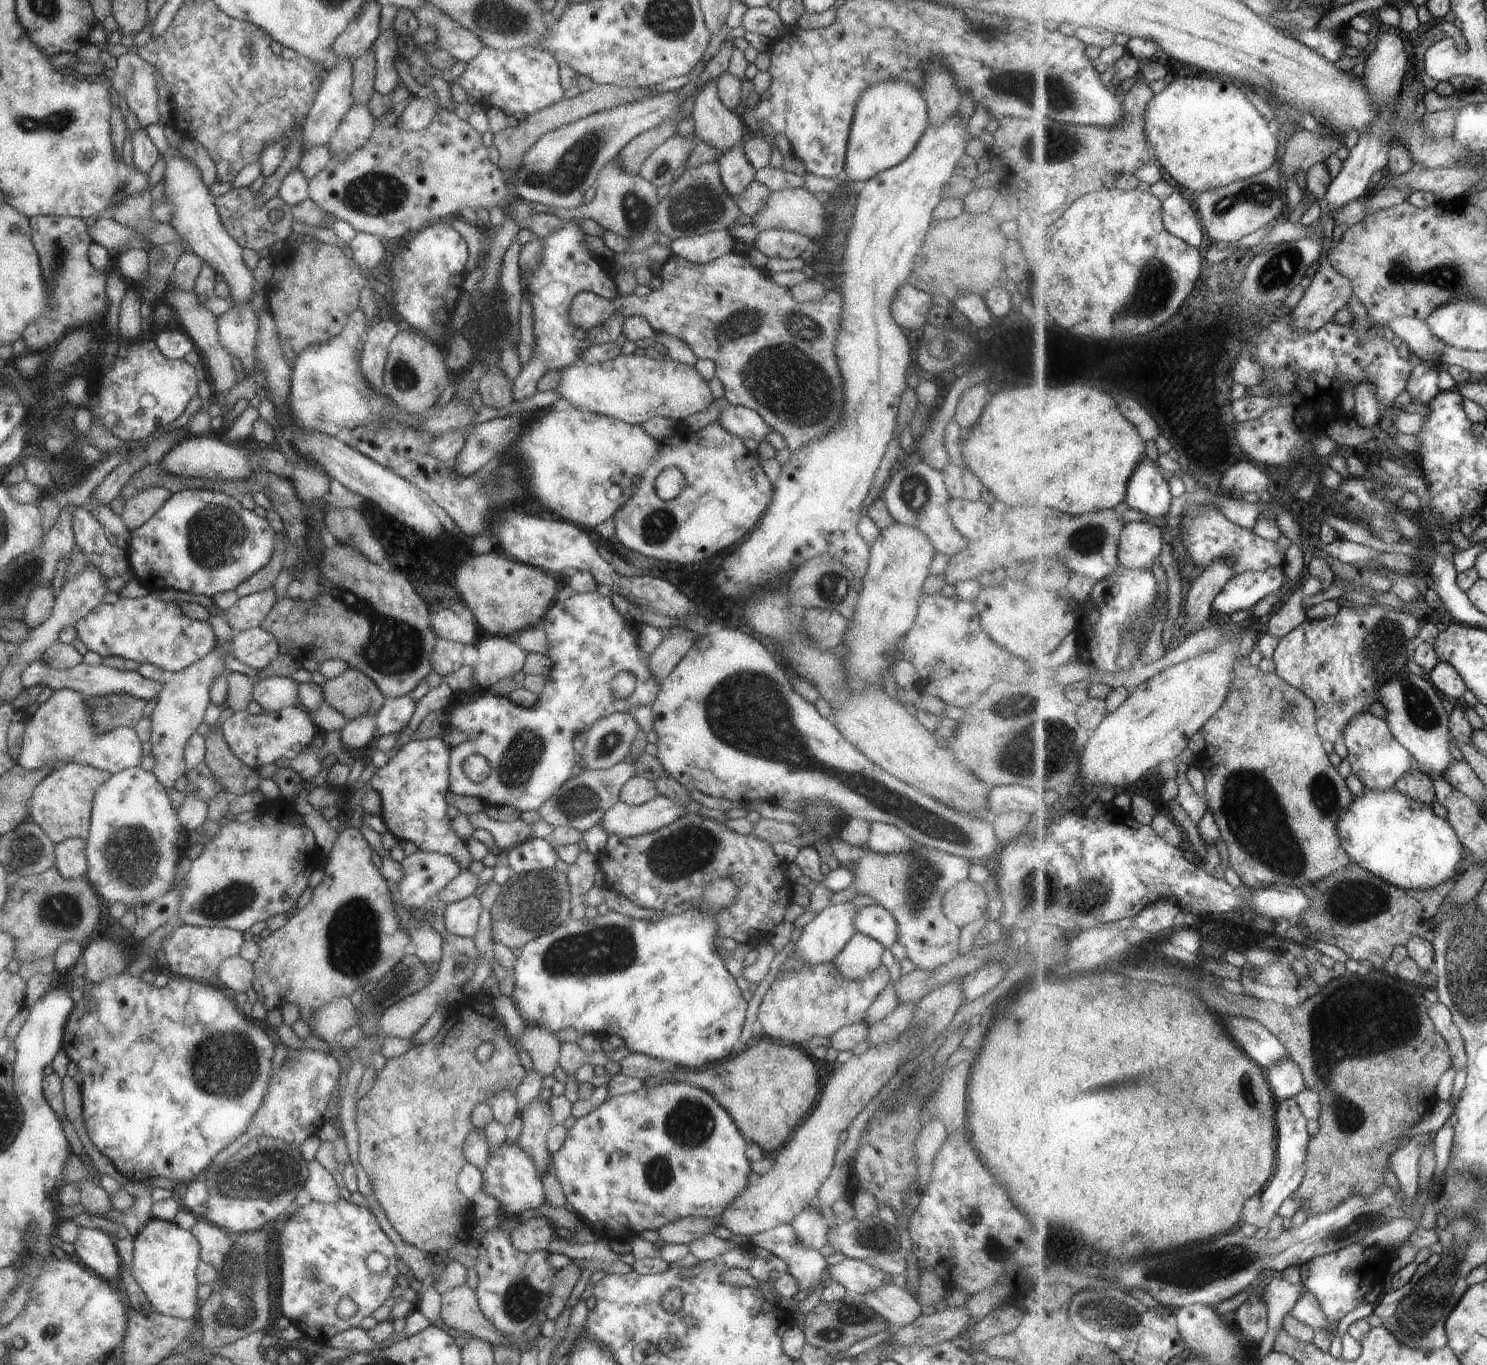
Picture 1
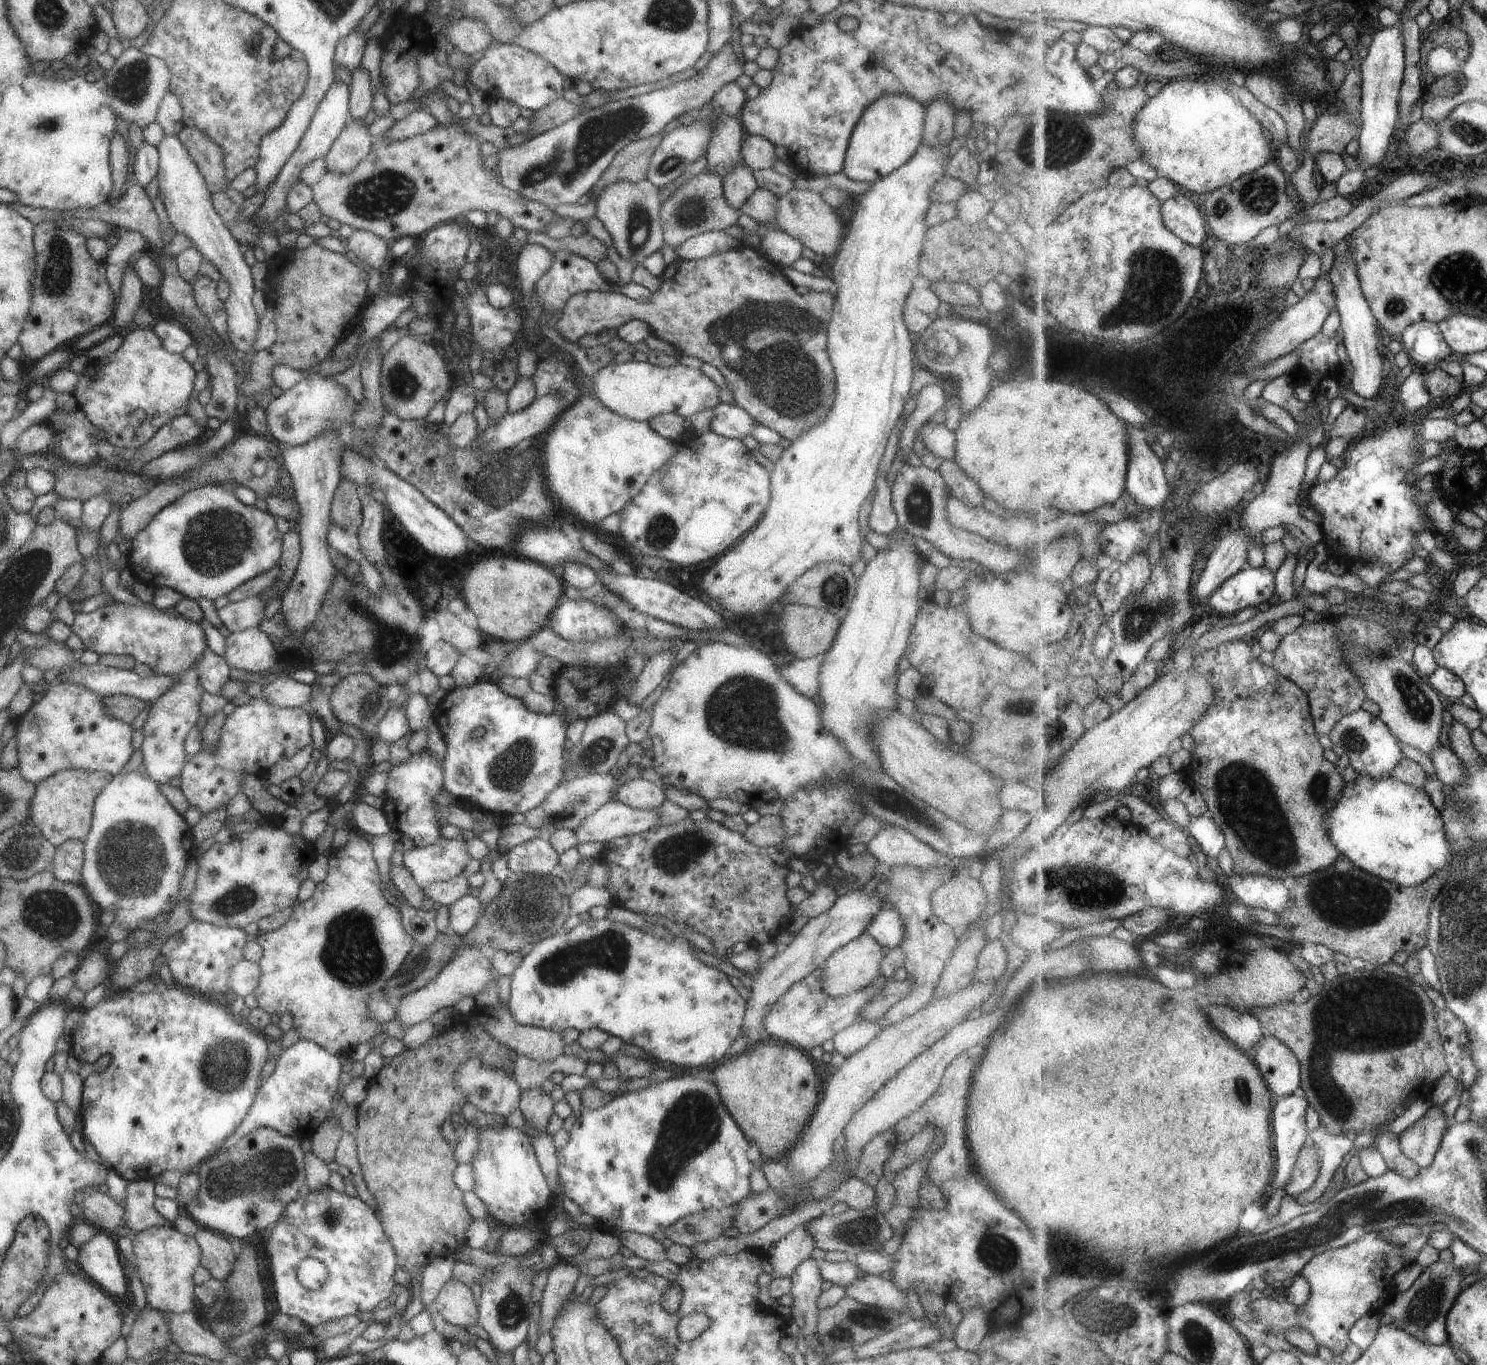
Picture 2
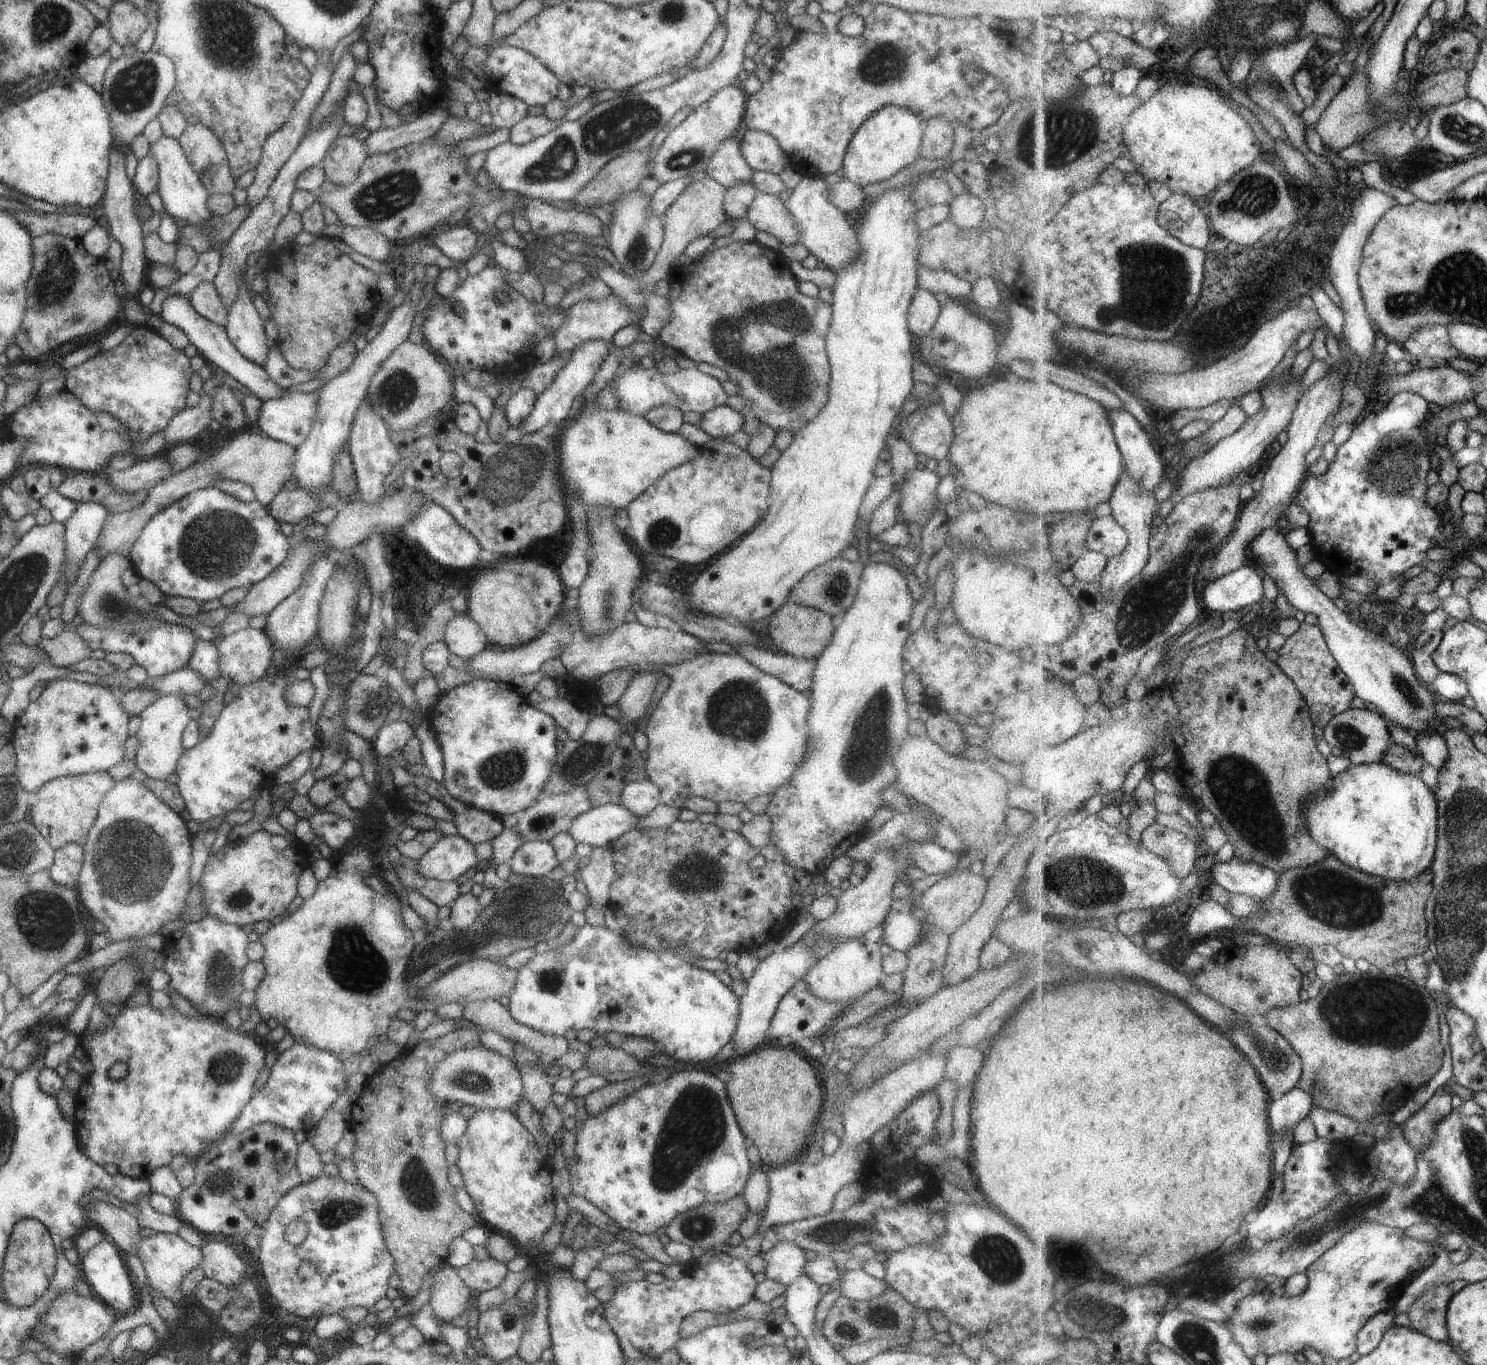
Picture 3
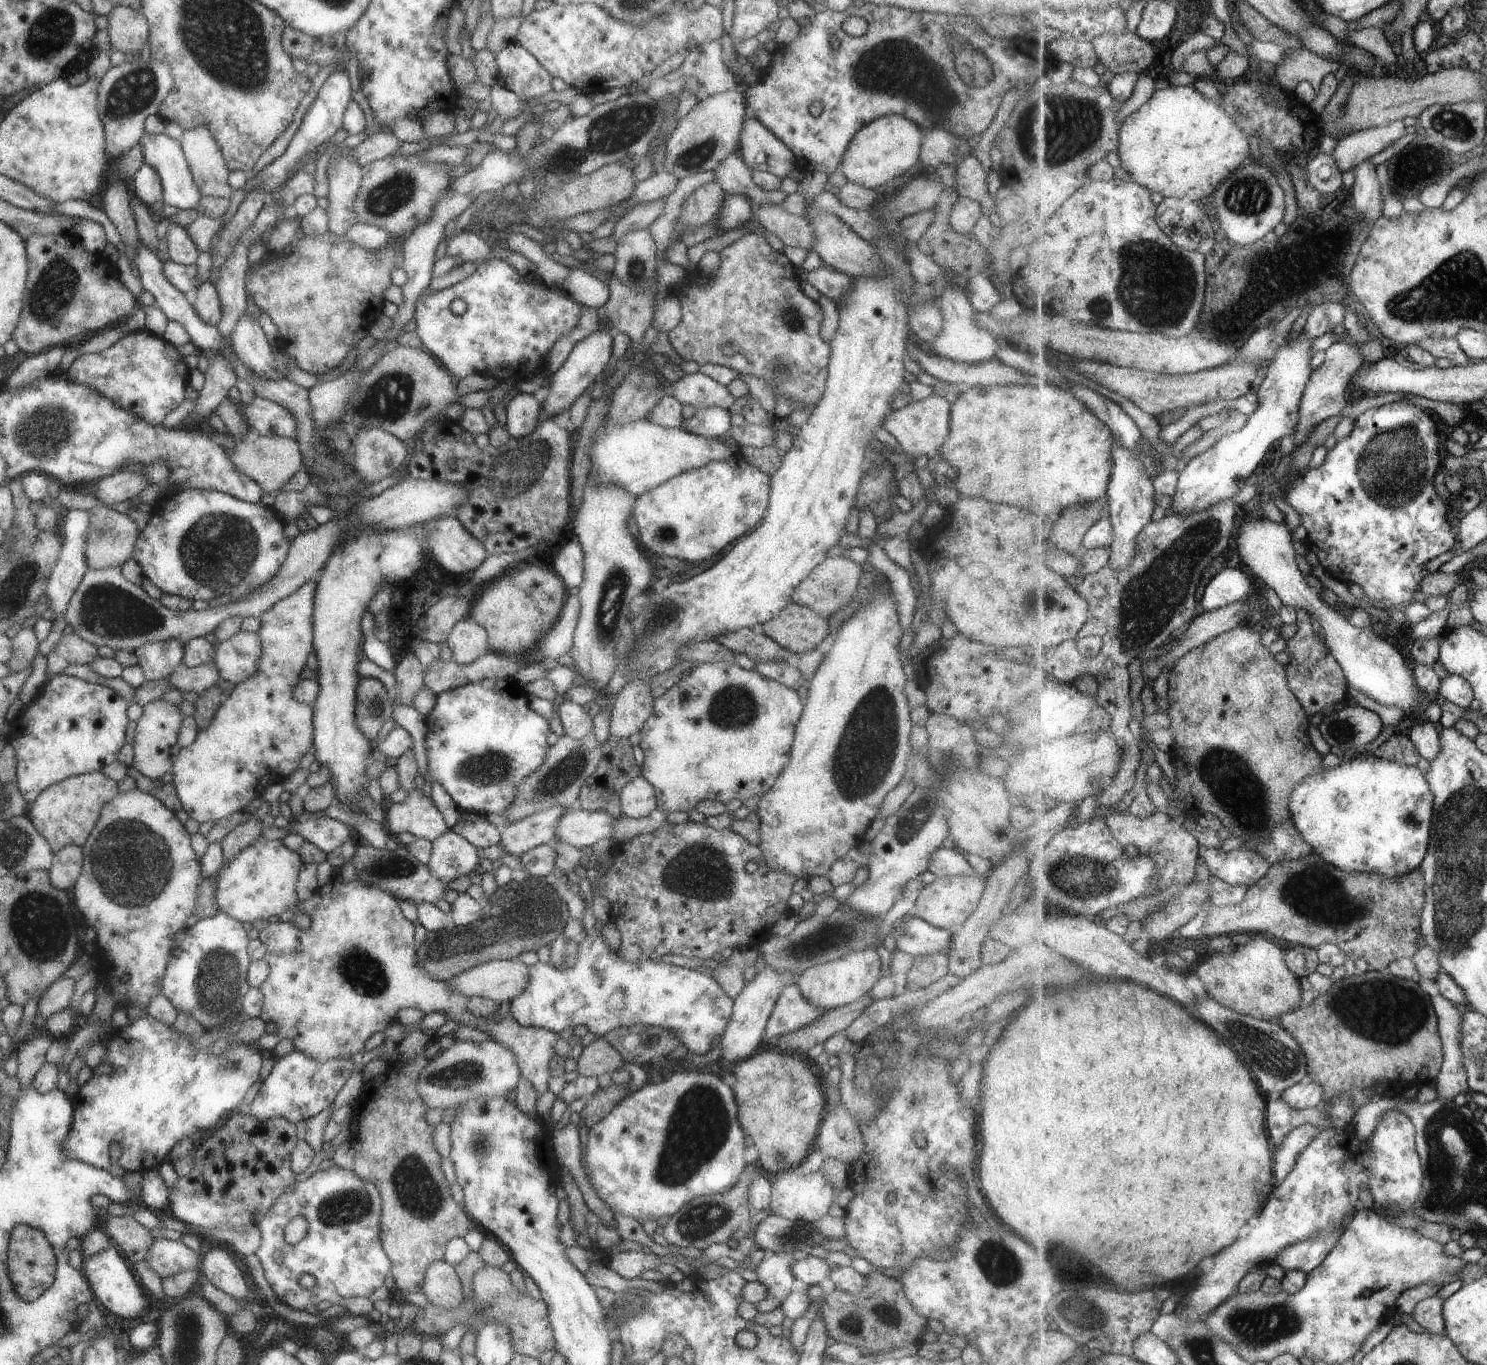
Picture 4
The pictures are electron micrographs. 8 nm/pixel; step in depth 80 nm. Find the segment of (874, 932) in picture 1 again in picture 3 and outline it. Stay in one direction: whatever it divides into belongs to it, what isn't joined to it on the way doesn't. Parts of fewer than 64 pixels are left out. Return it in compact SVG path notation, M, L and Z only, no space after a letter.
M891 910L880 925L880 943L887 944L893 951L908 951L920 941L921 922L909 910Z

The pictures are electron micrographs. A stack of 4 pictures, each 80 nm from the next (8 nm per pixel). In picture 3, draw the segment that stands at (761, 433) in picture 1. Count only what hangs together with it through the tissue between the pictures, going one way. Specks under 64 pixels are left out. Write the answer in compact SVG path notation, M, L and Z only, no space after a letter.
M723 404L704 412L696 426L711 439L725 439L740 430L743 420L739 411Z

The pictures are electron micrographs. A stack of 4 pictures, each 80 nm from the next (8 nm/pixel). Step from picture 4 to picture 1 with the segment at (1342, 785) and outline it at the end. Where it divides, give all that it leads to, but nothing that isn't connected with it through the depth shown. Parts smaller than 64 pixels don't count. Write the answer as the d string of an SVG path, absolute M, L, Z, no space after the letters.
M1366 787L1362 795L1355 795L1348 809L1341 813L1337 823L1342 845L1349 853L1353 863L1385 879L1388 883L1407 890L1430 889L1453 878L1457 866L1461 864L1464 844L1457 831L1447 818L1435 814L1429 803L1418 801L1399 788L1370 789Z

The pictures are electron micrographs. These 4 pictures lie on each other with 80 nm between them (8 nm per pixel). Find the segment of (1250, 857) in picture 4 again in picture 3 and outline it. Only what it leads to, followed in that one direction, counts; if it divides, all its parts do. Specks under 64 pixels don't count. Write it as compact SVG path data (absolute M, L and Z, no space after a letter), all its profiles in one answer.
M1233 857L1226 862L1213 862L1213 882L1228 892L1244 894L1253 900L1267 900L1278 887L1278 874L1268 866Z

